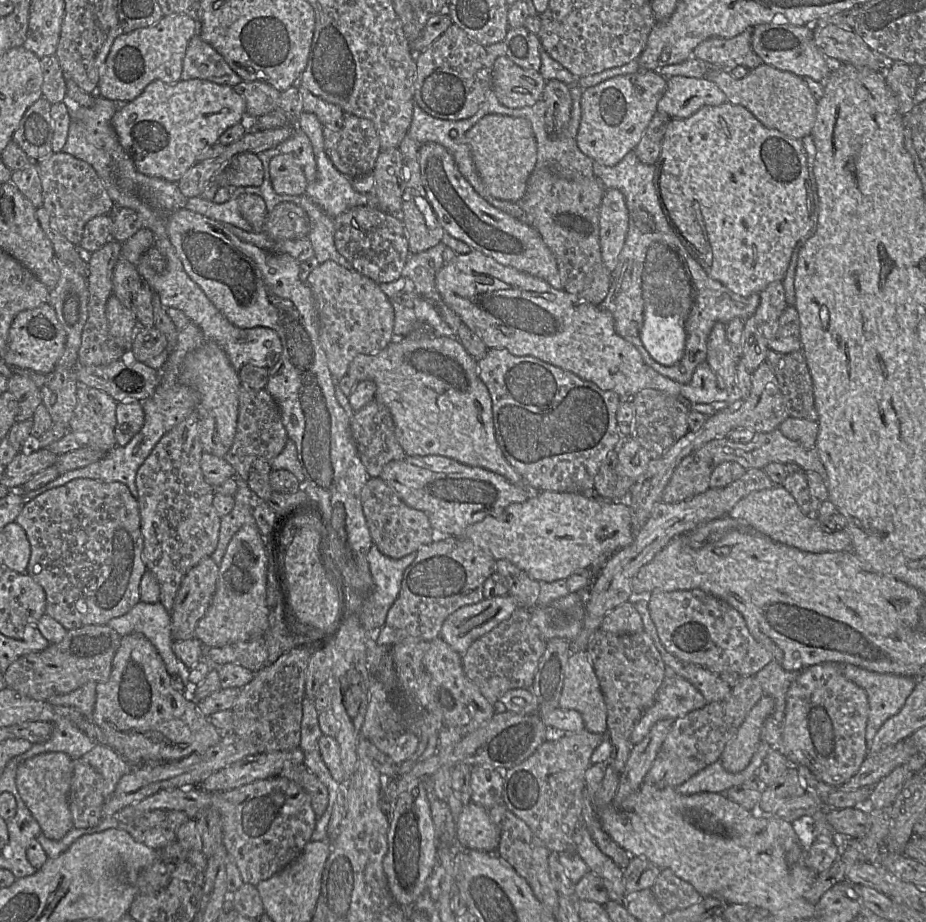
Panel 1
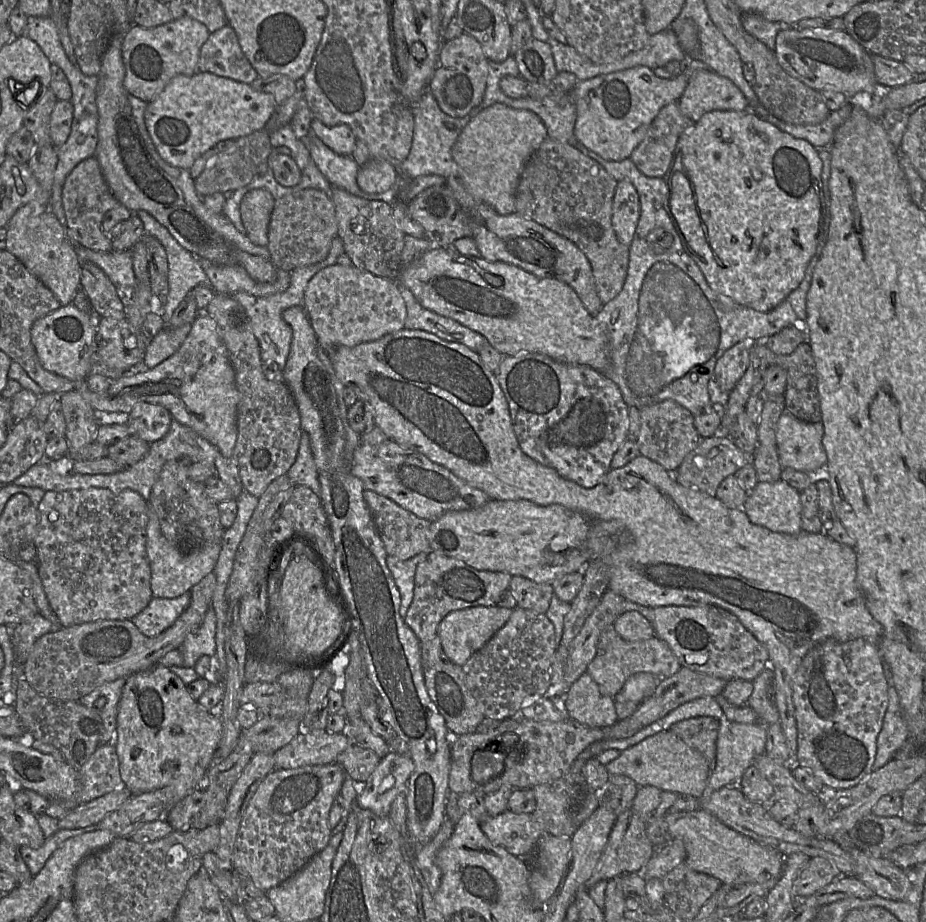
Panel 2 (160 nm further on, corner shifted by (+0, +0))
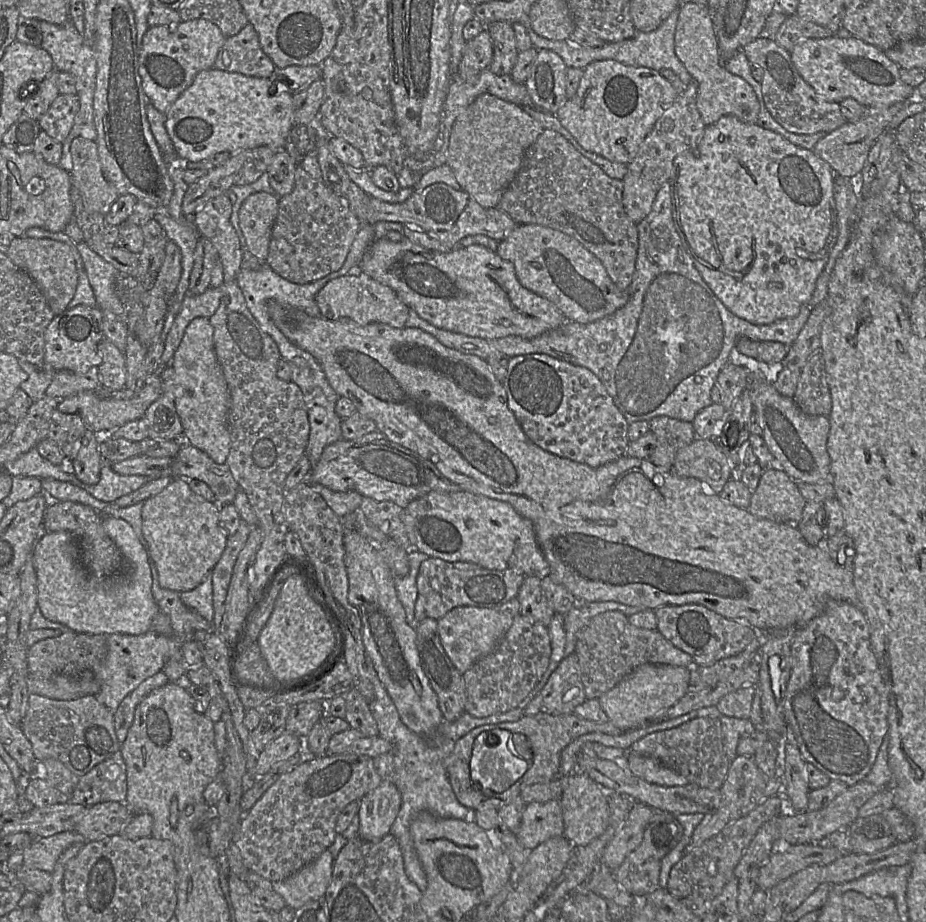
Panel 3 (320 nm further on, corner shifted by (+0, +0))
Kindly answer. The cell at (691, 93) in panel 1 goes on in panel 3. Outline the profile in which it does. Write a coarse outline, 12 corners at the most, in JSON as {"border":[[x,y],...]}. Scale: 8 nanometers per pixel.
{"border":[[680,5],[674,46],[706,126],[757,123],[757,95],[725,69],[709,7]]}

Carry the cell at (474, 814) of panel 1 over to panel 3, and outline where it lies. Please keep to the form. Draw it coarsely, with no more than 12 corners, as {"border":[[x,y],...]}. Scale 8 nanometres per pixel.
{"border":[[560,801],[527,804],[514,834],[527,851],[563,836]]}

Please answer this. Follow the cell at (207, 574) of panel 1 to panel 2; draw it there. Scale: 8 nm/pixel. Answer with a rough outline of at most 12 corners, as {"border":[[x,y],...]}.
{"border":[[214,572],[171,627],[147,637],[130,619],[38,638],[23,677],[78,701],[147,670],[183,643],[212,603]]}

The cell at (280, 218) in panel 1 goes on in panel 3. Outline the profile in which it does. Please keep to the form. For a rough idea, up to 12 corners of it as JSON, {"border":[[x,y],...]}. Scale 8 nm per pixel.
{"border":[[297,166],[266,263],[306,284],[338,271],[361,227]]}

